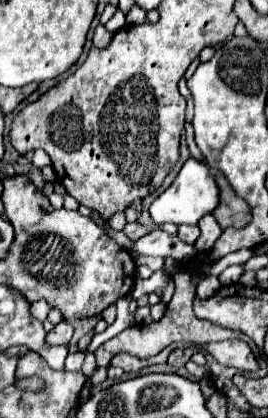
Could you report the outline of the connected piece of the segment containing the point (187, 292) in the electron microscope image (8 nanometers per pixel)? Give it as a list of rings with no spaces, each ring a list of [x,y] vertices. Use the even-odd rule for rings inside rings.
[[[179,269],[173,275],[173,283],[175,283],[175,293],[173,299],[167,303],[167,311],[163,315],[161,321],[151,323],[151,325],[143,325],[143,323],[135,323],[129,329],[121,331],[119,335],[115,335],[113,339],[105,341],[101,347],[97,347],[95,357],[97,357],[97,365],[99,367],[107,367],[111,357],[117,353],[129,353],[135,355],[137,359],[149,359],[153,355],[157,355],[161,349],[165,349],[167,345],[175,343],[175,341],[187,341],[187,343],[207,343],[207,341],[223,341],[223,339],[237,339],[237,331],[233,329],[225,329],[219,325],[213,325],[211,321],[203,321],[197,319],[193,313],[193,299],[195,299],[195,287],[189,281],[189,273],[185,269]]]

